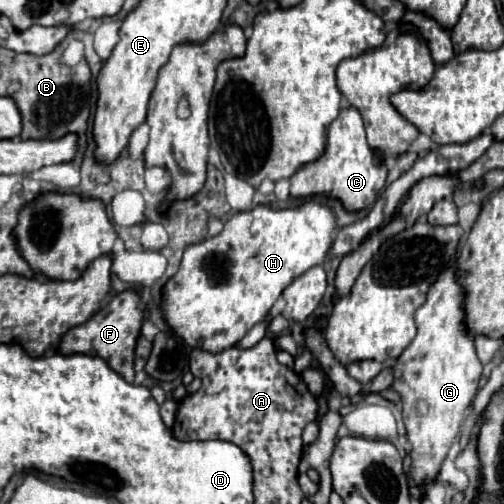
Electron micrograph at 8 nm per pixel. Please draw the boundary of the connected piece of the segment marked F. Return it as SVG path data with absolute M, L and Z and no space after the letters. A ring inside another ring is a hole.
M133 290L115 294L85 324L71 328L63 336L57 352L63 352L65 356L69 356L71 352L93 352L95 350L95 354L103 356L103 360L107 360L107 364L111 364L111 368L115 368L115 372L119 372L119 376L123 376L123 380L133 382L133 376L135 376L133 350L135 350L135 340L139 336L139 328L143 322L143 312L139 312L137 302L139 302L139 294L135 294Z

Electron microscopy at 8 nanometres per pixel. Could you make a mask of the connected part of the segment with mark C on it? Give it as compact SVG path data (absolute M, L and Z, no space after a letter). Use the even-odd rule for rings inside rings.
M349 106L339 112L339 116L331 122L327 132L327 148L325 154L299 168L297 174L291 176L291 196L293 198L307 198L307 196L329 196L343 204L345 210L357 212L375 204L377 194L383 190L387 180L387 168L377 158L377 154L367 146L365 126L361 114Z

